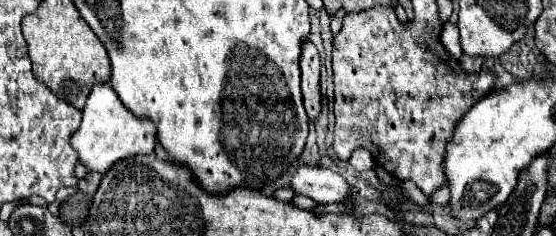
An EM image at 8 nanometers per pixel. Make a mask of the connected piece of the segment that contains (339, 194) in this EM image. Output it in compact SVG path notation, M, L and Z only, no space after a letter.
M310 164L296 166L290 178L290 188L296 194L308 196L318 204L342 202L352 196L348 184L338 172L332 172L320 166L310 166Z

